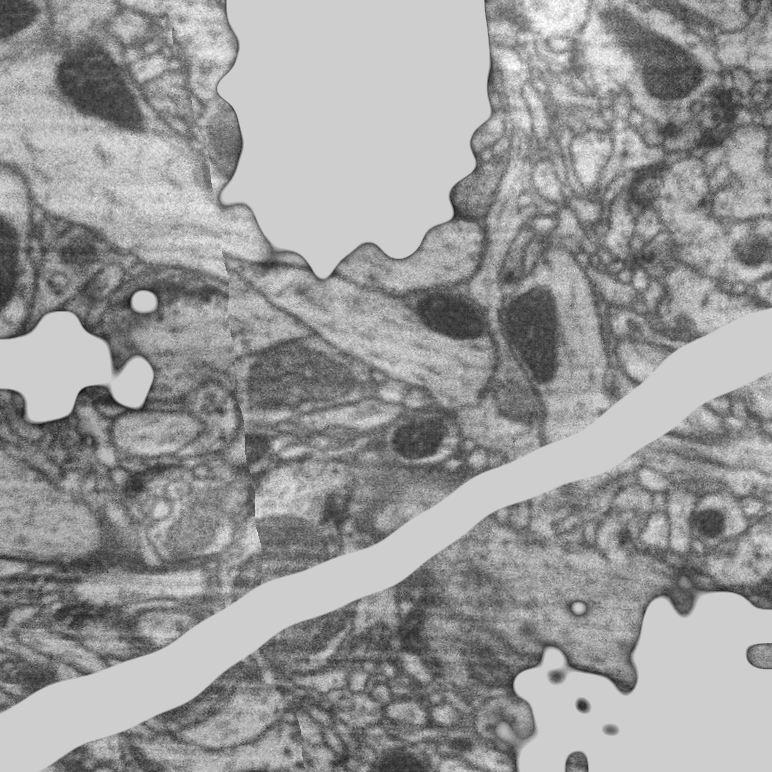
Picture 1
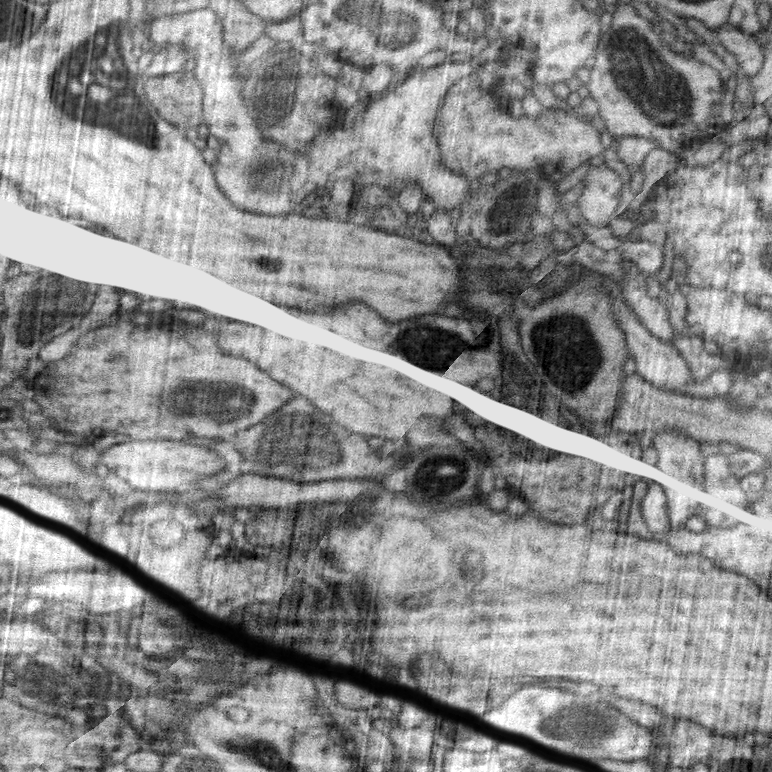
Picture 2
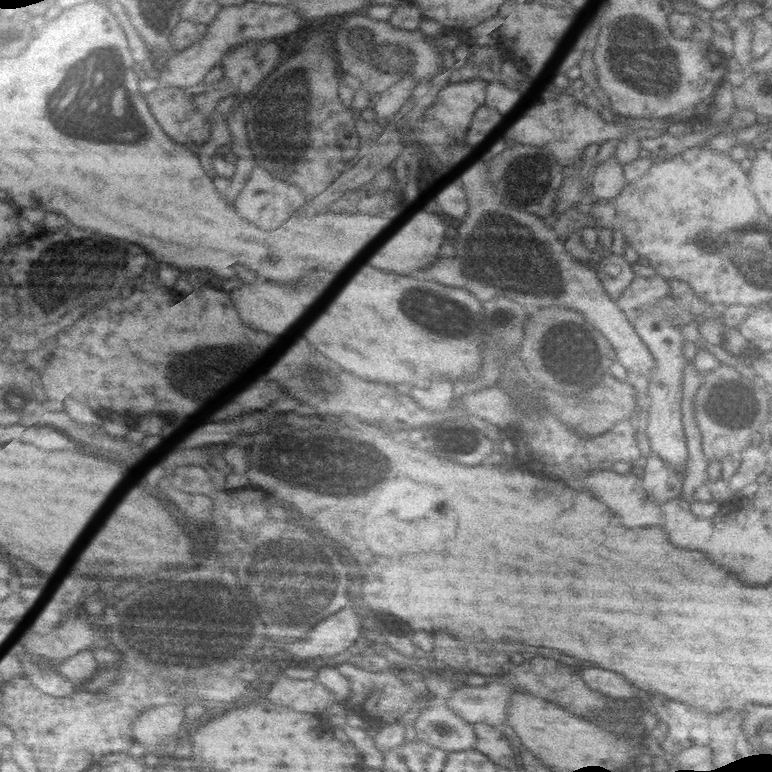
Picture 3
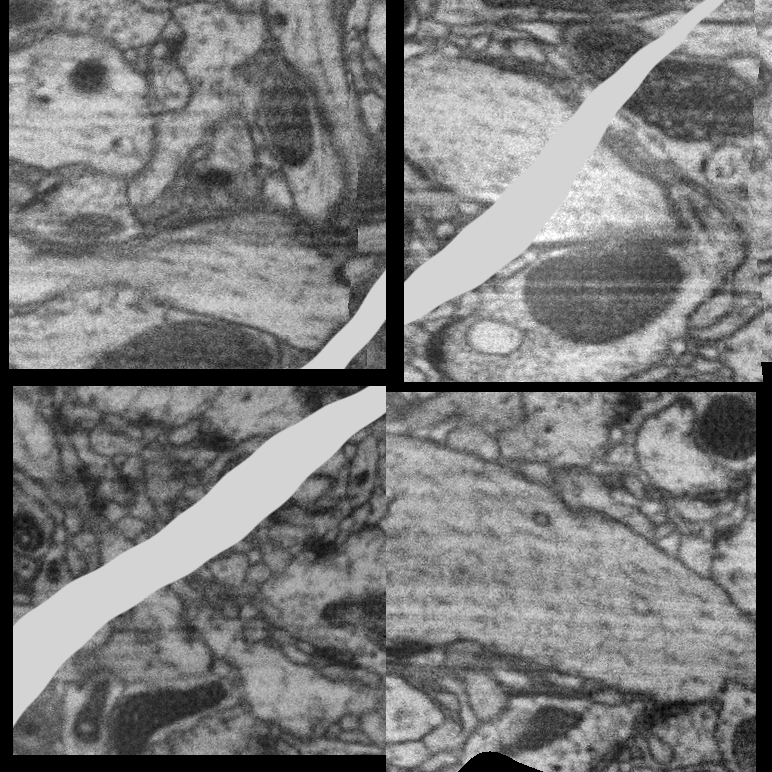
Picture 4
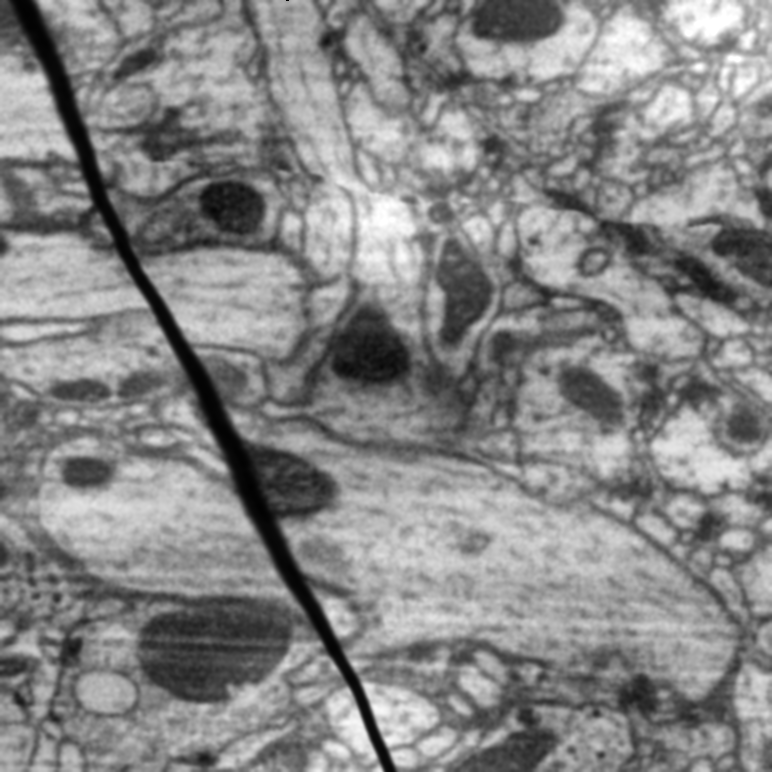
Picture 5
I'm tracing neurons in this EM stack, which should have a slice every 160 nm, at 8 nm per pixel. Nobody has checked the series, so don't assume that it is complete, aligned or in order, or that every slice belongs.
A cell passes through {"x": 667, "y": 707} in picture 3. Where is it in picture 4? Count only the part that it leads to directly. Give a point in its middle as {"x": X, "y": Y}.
{"x": 690, "y": 734}

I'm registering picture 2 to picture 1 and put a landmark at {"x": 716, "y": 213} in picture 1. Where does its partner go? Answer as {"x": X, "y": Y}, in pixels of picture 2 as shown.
{"x": 749, "y": 223}

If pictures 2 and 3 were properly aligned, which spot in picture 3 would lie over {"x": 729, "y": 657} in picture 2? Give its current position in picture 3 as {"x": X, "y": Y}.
{"x": 732, "y": 642}

